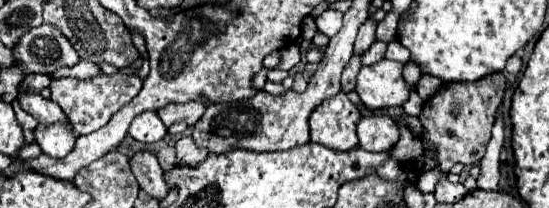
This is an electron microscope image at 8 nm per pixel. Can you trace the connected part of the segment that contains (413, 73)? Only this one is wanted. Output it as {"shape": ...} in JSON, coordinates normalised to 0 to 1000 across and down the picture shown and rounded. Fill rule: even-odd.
{"shape":[[[747,293],[747,303],[736,313],[736,380],[740,380],[743,409],[758,409],[761,380],[765,380],[765,361],[769,361],[769,341],[765,341],[761,303],[750,303]]]}

